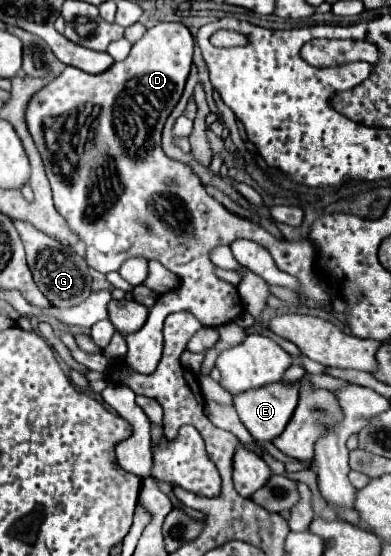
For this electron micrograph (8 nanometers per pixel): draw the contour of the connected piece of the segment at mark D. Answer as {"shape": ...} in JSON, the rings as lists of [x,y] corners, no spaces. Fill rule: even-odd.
{"shape":[[[159,23],[147,29],[147,33],[133,45],[127,59],[115,63],[101,75],[89,75],[85,71],[79,71],[77,67],[65,67],[61,75],[57,75],[51,83],[37,91],[37,95],[33,95],[25,111],[25,123],[43,159],[53,189],[55,207],[61,213],[61,217],[65,217],[71,231],[77,237],[81,237],[87,245],[85,261],[89,263],[89,267],[93,267],[99,273],[109,273],[119,271],[123,261],[127,261],[129,257],[145,257],[149,261],[157,259],[181,279],[181,285],[177,289],[159,295],[157,303],[149,310],[145,325],[137,333],[125,337],[127,355],[123,363],[129,369],[145,375],[153,373],[161,359],[163,338],[160,336],[160,329],[167,315],[177,311],[191,311],[205,327],[219,327],[229,321],[235,321],[237,315],[243,313],[237,289],[217,279],[213,273],[215,265],[209,261],[209,251],[213,247],[231,245],[231,241],[235,241],[237,237],[261,243],[271,253],[275,265],[281,271],[297,277],[297,281],[301,283],[299,295],[305,299],[305,307],[319,309],[327,305],[327,293],[319,287],[315,273],[311,269],[315,263],[315,249],[307,239],[277,239],[271,233],[267,233],[261,225],[237,217],[205,191],[205,185],[201,183],[199,175],[193,173],[189,165],[169,159],[163,153],[163,125],[183,95],[185,81],[191,69],[193,45],[195,39],[191,39],[191,33],[183,23]],[[167,177],[173,177],[177,185],[165,185],[163,179]]]}

